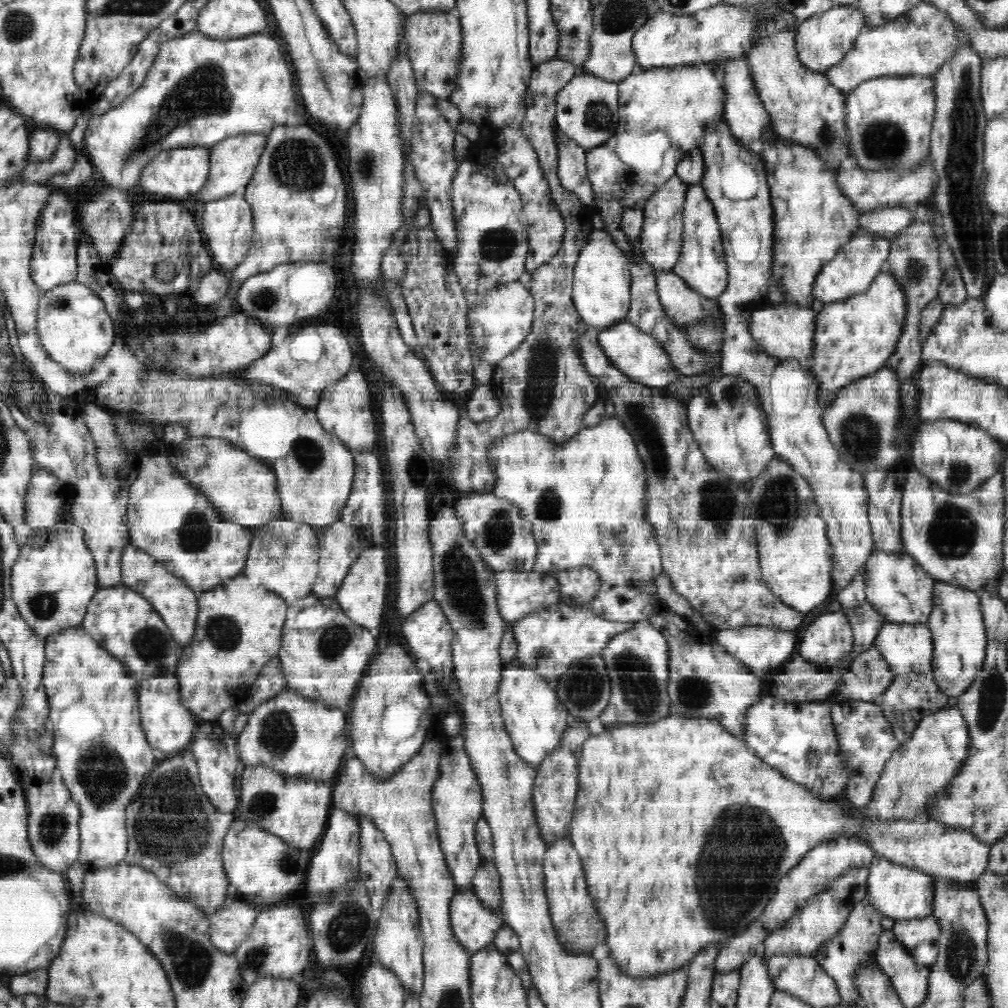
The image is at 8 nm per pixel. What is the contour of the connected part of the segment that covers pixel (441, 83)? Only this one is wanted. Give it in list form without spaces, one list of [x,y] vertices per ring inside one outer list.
[[[450,13],[406,16],[402,38],[406,41],[406,53],[412,61],[416,88],[448,101],[450,94],[457,88],[458,70],[460,70],[462,25],[459,18]]]

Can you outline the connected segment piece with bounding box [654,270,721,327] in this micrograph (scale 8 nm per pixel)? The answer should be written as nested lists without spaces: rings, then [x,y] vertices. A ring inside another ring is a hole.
[[[655,270],[654,275],[660,303],[677,327],[693,326],[694,322],[707,322],[720,314],[721,306],[717,301],[690,288],[676,273],[658,273]]]

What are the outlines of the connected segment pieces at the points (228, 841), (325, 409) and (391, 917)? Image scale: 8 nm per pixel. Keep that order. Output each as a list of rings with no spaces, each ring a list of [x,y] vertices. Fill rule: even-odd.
[[[237,817],[225,836],[223,844],[223,866],[229,883],[238,890],[239,899],[249,899],[260,907],[262,902],[280,900],[302,884],[312,859],[311,852],[289,846],[278,835],[262,830],[262,827]]]
[[[350,370],[342,379],[323,391],[320,402],[313,408],[326,431],[334,433],[350,450],[374,450],[378,432],[370,402],[366,376],[360,370]]]
[[[400,875],[398,878],[394,878],[390,884],[390,891],[386,905],[379,915],[378,926],[373,936],[374,958],[375,961],[380,962],[398,976],[407,996],[419,1000],[422,995],[422,984],[425,980],[425,964],[424,938],[418,906],[410,894],[409,886],[406,885],[405,880]]]

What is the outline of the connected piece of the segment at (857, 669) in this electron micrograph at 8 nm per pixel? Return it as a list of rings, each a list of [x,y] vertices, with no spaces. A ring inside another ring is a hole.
[[[873,645],[866,652],[858,654],[852,660],[849,671],[843,675],[838,685],[837,696],[842,699],[848,698],[866,702],[878,702],[881,694],[890,686],[894,676],[881,652]]]

